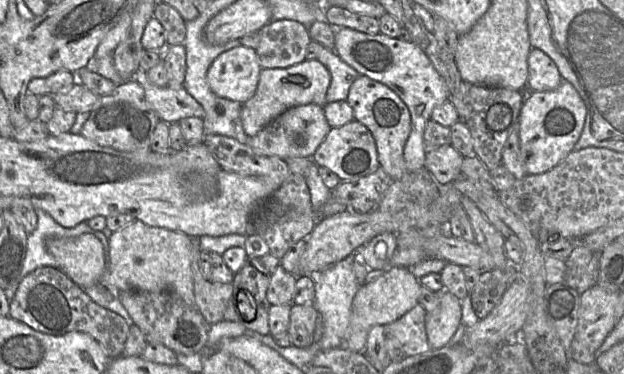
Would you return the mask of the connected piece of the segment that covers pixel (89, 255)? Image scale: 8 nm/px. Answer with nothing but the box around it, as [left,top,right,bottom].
[45,234,107,289]

